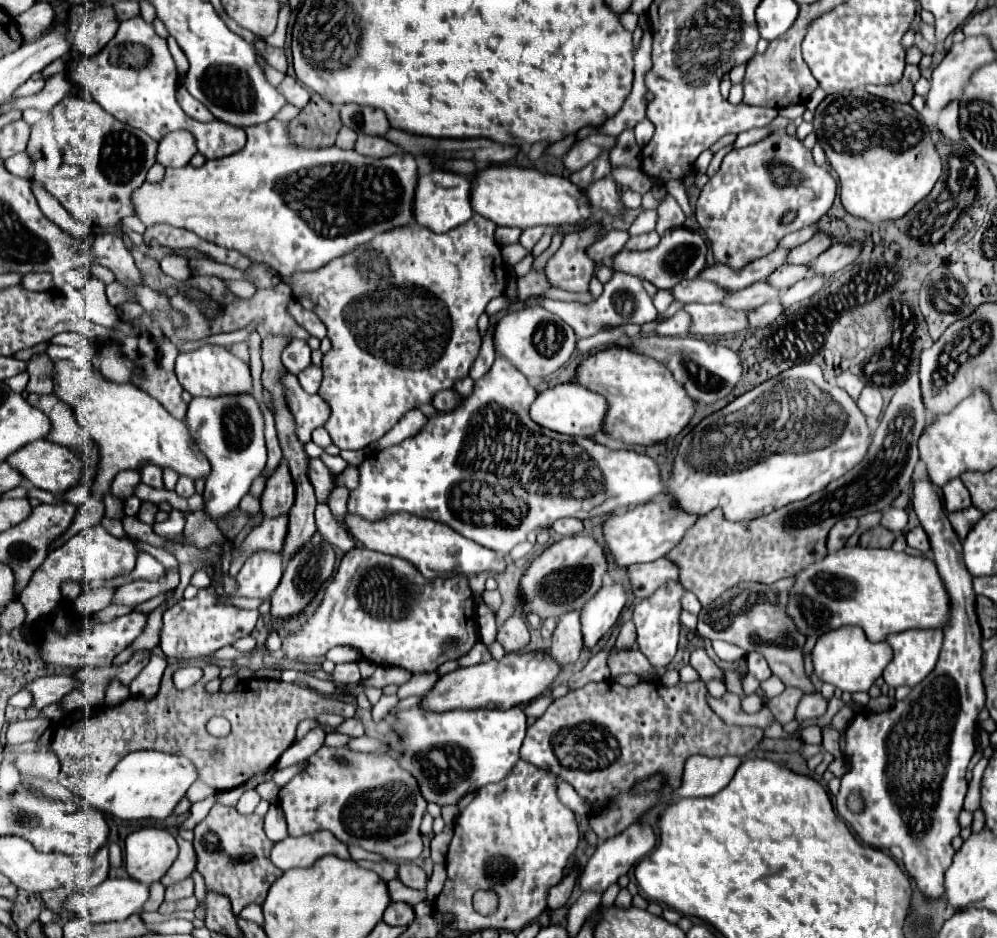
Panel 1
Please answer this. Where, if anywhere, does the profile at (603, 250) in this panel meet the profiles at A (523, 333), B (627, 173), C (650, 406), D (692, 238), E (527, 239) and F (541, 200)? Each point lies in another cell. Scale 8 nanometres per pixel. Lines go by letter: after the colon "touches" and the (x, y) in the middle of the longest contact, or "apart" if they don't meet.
A: apart
B: apart
C: apart
D: touches (616, 253)
E: apart
F: apart

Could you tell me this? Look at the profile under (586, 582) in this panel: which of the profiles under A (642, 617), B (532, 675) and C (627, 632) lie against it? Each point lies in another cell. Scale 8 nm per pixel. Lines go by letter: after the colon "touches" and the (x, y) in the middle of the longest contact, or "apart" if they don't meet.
A: apart
B: apart
C: apart

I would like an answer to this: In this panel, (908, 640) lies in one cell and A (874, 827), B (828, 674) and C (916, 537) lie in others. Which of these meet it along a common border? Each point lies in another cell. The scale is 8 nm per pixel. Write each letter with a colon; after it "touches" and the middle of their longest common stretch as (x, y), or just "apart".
A: touches (936, 662)
B: touches (892, 656)
C: apart

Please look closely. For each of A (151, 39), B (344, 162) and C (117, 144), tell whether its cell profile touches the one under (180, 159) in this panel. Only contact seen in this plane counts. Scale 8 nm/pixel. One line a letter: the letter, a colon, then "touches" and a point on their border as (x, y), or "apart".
A: touches (186, 131)
B: touches (177, 167)
C: touches (156, 152)

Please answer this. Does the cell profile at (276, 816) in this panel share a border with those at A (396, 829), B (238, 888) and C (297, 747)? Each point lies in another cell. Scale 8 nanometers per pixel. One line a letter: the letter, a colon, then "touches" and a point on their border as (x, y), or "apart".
A: touches (284, 816)
B: touches (265, 833)
C: apart

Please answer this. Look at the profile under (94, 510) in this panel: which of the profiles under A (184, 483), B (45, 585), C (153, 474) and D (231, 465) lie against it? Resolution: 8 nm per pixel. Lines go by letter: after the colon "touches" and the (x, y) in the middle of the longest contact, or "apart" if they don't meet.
A: touches (187, 477)
B: touches (75, 533)
C: touches (150, 463)
D: touches (199, 449)

